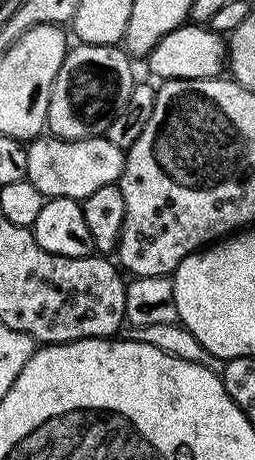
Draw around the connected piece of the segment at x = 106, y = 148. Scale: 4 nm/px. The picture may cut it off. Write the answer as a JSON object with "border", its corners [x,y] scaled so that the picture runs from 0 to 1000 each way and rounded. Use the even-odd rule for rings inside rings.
{"border":[[[153,296],[102,317],[102,337],[110,339],[102,393],[122,396],[180,435],[204,430],[318,435],[361,426],[376,409],[451,402],[478,385],[478,367],[494,354],[490,333],[455,322],[455,313],[439,313],[412,296],[329,304]]]}

